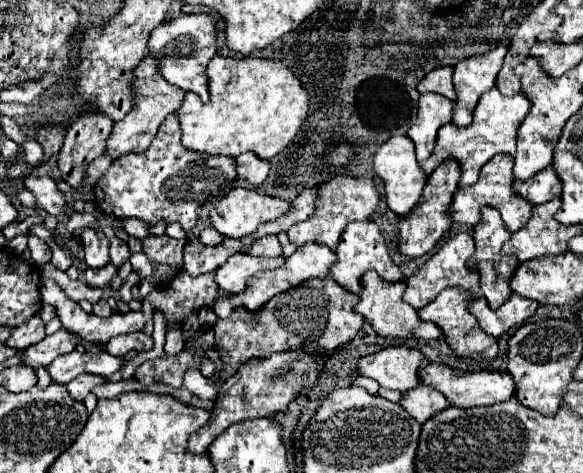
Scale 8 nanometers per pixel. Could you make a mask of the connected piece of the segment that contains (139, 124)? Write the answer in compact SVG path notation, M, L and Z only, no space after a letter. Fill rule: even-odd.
M140 60L140 64L132 70L132 90L136 96L136 102L132 104L132 110L126 114L124 120L116 122L112 128L112 134L106 142L106 154L116 160L124 154L130 152L144 152L148 148L148 144L154 140L162 120L172 114L178 106L180 100L184 100L184 92L180 92L180 88L172 88L158 72L156 72L156 60Z

